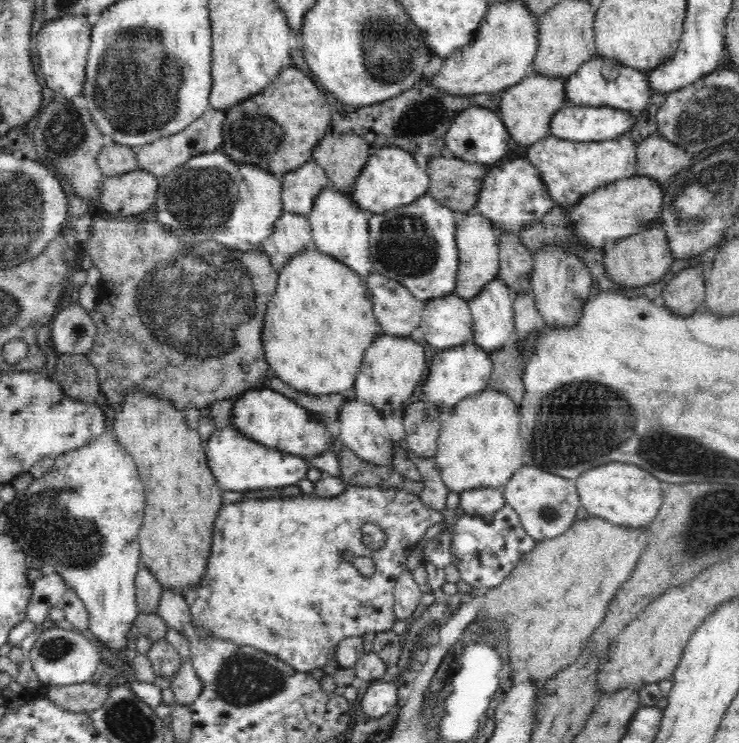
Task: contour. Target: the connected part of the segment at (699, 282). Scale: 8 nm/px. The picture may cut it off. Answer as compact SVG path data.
M688 266L676 273L662 290L663 304L680 316L690 316L705 302L704 266Z

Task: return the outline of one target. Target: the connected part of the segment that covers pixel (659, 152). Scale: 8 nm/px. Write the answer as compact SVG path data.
M654 133L637 143L636 173L664 185L688 166L692 157L686 149L670 144L662 135Z

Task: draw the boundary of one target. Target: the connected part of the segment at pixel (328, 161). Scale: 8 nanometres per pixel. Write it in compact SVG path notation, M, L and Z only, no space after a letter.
M330 130L316 143L313 150L313 160L326 171L334 189L338 189L344 194L350 194L358 176L360 176L359 172L362 172L372 153L372 147L362 136L352 131L336 133Z

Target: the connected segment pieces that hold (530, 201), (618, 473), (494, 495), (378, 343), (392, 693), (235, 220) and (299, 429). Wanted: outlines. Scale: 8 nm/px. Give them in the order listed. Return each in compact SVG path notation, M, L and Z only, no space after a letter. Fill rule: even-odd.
M528 158L502 160L504 164L492 168L484 178L478 202L473 211L486 217L502 232L517 233L548 214L556 202L548 192L536 166Z
M612 462L606 466L591 468L577 478L577 491L582 506L592 517L600 517L625 528L646 528L658 514L662 504L662 484L646 469L626 462Z
M476 487L459 493L459 507L471 515L489 517L505 504L501 488Z
M377 335L362 359L351 392L362 403L370 404L378 409L383 417L392 417L396 410L403 410L408 400L412 398L418 382L422 380L424 364L426 364L426 354L424 354L422 344L410 340L410 337Z
M380 680L372 682L360 702L366 718L368 720L382 718L384 714L388 714L398 702L396 690L398 687L395 682L382 682Z
M220 150L193 156L166 176L160 177L153 206L157 220L184 242L199 243L212 240L246 252L262 249L261 242L273 231L274 221L284 211L281 190L279 176L258 166L234 161Z
M256 388L238 396L234 403L232 426L265 447L304 459L331 452L332 448L332 433L326 424L318 421L308 409L274 389Z

